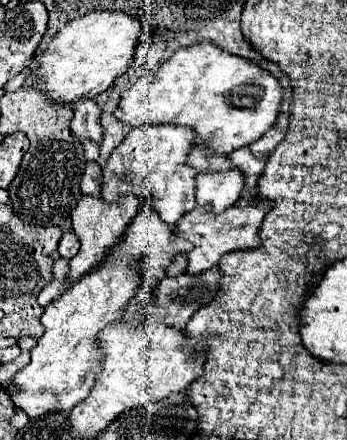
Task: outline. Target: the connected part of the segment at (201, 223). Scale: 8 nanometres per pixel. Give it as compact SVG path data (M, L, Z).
M251 196L247 200L239 200L235 206L227 208L227 212L221 212L221 214L211 214L207 210L201 210L199 206L195 210L191 210L189 214L185 214L175 226L175 236L183 236L183 240L191 240L191 244L193 244L191 252L185 252L185 256L187 256L185 274L193 276L197 272L205 272L205 270L217 266L217 262L221 260L223 254L257 248L261 244L259 226L265 218L265 212L269 212L269 208L273 206L269 200L265 204L267 204L267 210L263 206L263 200L257 200Z

